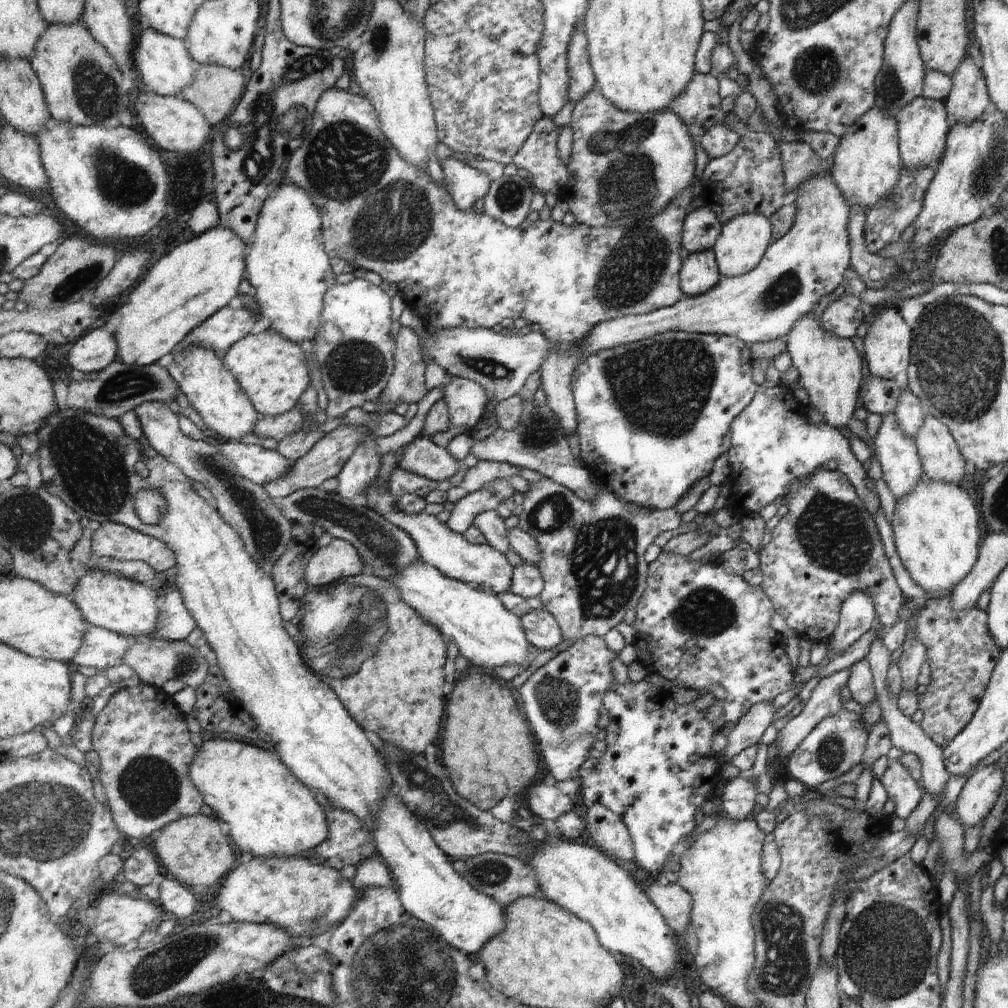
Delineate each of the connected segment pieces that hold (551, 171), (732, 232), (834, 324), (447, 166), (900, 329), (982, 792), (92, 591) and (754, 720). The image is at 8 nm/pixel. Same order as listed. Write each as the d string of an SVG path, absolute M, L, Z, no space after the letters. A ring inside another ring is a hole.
M546 115L536 124L532 137L524 144L524 148L515 159L515 164L521 172L531 173L532 182L536 190L543 194L551 193L561 196L564 188L568 186L571 173L569 166L566 166L562 162L562 158L560 158L560 146L558 146L560 136L562 136L562 128L562 126L556 124L554 118Z
M745 213L721 226L712 252L724 277L740 277L754 271L764 260L772 241L772 226L766 217Z
M844 295L822 314L822 330L840 339L851 339L863 322L862 302L856 296Z
M452 157L442 163L442 168L446 175L447 190L460 210L471 212L482 208L494 184L490 176Z
M886 308L876 320L876 323L870 325L869 332L864 340L866 354L864 360L868 362L868 370L871 376L878 379L894 381L894 378L902 372L908 371L911 366L910 348L911 348L911 329L894 309Z
M994 764L978 768L962 788L953 810L965 830L983 822L1000 796L1003 786L1002 770Z
M87 570L82 573L81 582L72 598L91 625L136 639L152 638L159 630L162 600L150 585L117 575L104 575Z
M772 702L757 703L747 715L742 716L727 736L728 746L722 751L723 760L734 759L742 750L761 743L776 711Z

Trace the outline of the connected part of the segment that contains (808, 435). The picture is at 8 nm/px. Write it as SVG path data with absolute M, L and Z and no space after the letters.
M784 384L776 388L758 386L752 402L730 423L731 447L728 458L731 473L727 482L732 488L728 501L731 513L738 519L742 514L755 514L762 506L777 503L777 498L786 500L793 485L813 476L819 468L834 460L838 465L836 470L851 481L864 507L874 518L884 551L903 596L916 605L935 598L916 586L902 567L895 548L891 524L884 518L879 498L868 489L867 466L858 462L852 454L847 434L830 426L812 424L807 417L806 406L798 402L792 393Z

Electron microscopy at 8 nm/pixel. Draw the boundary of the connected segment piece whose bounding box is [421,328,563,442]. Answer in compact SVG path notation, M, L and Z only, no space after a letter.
M456 328L445 331L440 337L432 337L431 333L426 341L422 341L425 358L429 362L436 361L452 377L467 377L482 384L489 394L488 414L476 424L472 430L474 441L484 442L500 429L497 420L497 407L507 399L516 397L526 386L532 374L540 373L547 359L553 351L563 348L562 344L556 343L546 333L537 328L524 336L497 334L491 329Z

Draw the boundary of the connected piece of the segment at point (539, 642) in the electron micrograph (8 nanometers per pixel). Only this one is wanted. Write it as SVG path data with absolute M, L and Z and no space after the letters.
M535 611L522 617L529 639L542 651L554 650L565 640L559 621L548 611Z

